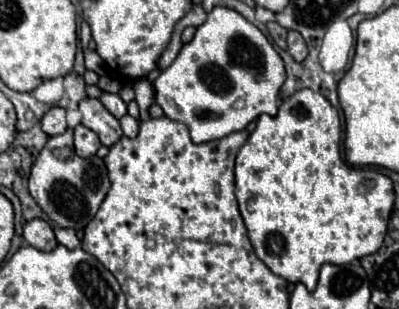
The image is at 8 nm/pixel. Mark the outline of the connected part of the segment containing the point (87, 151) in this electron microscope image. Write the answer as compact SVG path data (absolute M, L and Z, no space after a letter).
M78 124L74 128L74 150L76 150L76 154L82 158L90 158L96 154L98 148L100 148L98 136L90 128Z

